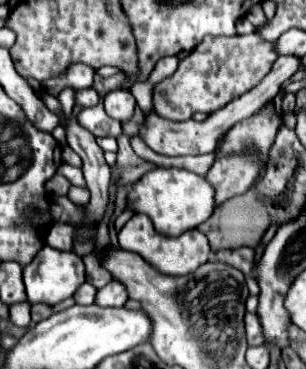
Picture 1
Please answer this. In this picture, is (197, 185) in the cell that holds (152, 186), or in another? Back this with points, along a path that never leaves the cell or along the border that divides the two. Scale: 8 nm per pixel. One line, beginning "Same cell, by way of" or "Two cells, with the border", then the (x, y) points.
Same cell, by way of (160, 185)

